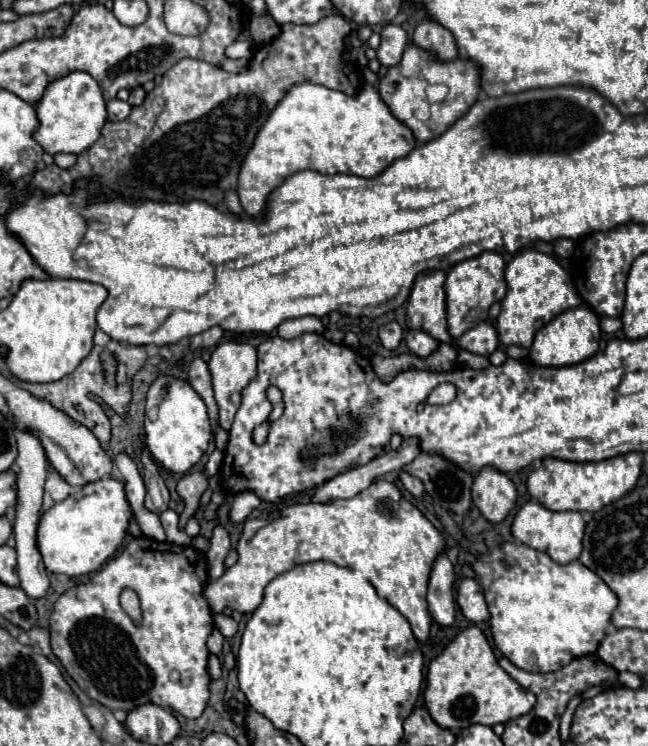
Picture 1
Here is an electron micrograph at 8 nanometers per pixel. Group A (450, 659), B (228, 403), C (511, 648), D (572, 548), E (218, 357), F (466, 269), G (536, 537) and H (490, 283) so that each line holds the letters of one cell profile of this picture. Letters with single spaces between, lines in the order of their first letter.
A
B E
C
D G
F H

